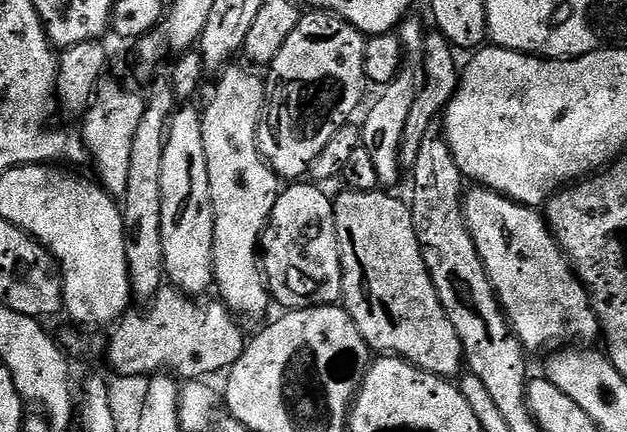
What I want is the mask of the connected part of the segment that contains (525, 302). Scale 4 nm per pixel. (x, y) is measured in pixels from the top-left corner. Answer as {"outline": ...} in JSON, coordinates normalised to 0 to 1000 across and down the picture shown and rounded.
{"outline":[[[756,433],[751,447],[748,440],[740,456],[740,481],[743,523],[759,563],[759,581],[778,627],[778,646],[801,706],[801,722],[807,727],[807,741],[834,808],[888,813],[898,803],[946,801],[946,789],[952,780],[955,787],[960,771],[960,748],[954,741],[941,678],[915,630],[904,586],[877,537],[869,500],[856,481],[829,475],[815,456],[805,456],[802,447],[774,433]]]}

